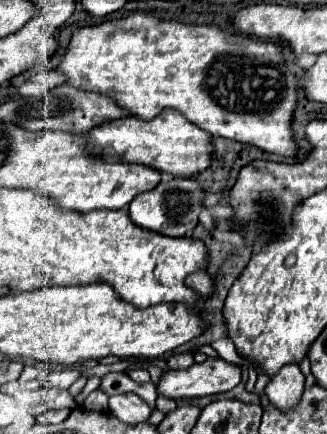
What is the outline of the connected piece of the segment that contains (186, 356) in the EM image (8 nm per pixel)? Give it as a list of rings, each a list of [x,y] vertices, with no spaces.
[[[178,353],[178,355],[172,355],[168,359],[168,367],[170,369],[188,369],[190,365],[194,365],[192,353]]]

